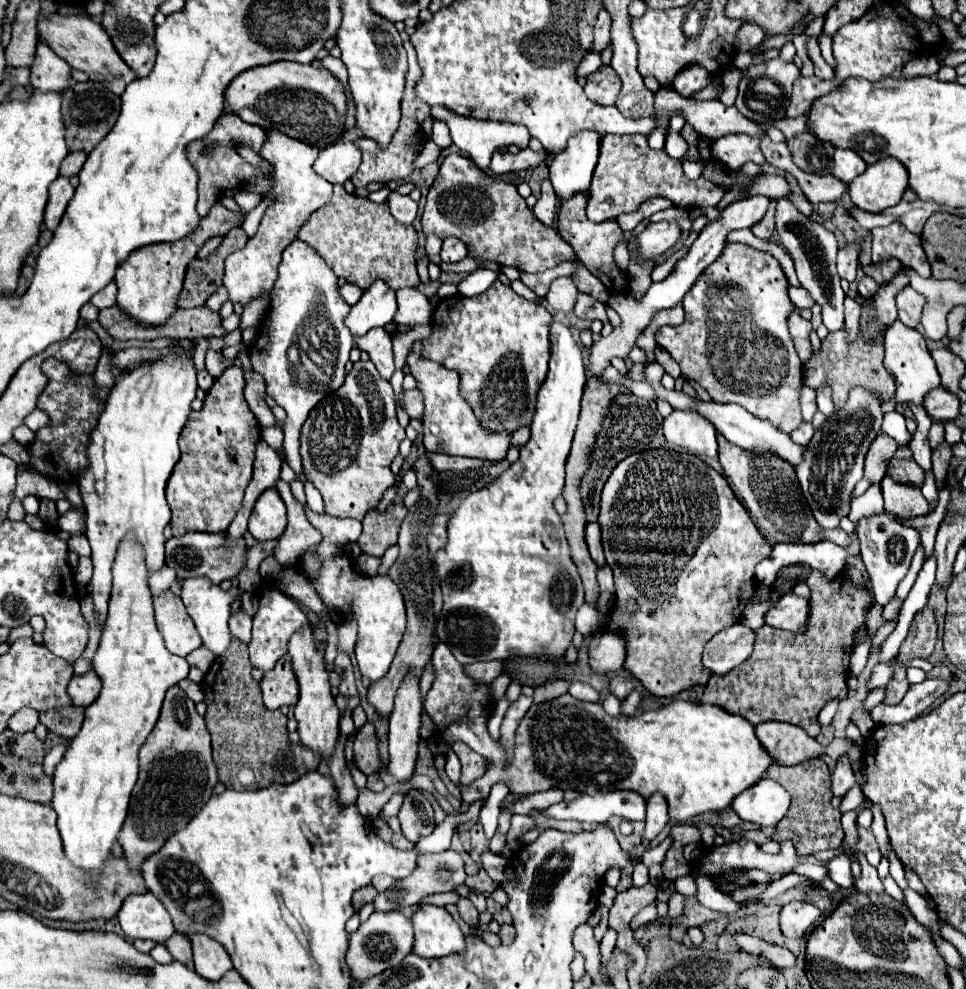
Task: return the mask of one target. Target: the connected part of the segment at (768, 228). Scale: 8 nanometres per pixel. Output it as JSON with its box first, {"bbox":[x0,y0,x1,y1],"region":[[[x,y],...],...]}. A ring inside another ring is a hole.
{"bbox":[752,200,774,240],"region":[[[774,200],[770,202],[770,208],[768,208],[766,216],[760,220],[758,226],[752,228],[752,232],[754,232],[754,236],[758,236],[762,240],[770,240],[770,236],[774,232]]]}

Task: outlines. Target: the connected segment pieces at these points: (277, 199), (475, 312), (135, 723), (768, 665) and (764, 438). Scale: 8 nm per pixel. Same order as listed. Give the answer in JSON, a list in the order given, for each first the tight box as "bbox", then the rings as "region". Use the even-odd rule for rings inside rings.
[{"bbox":[224,132,332,306],"region":[[[268,132],[268,136],[270,140],[266,140],[266,144],[262,146],[262,158],[270,162],[274,168],[272,172],[274,186],[264,194],[274,196],[274,202],[266,208],[256,236],[250,238],[242,250],[226,258],[224,286],[228,290],[228,300],[232,304],[242,304],[242,306],[250,304],[254,298],[262,294],[268,294],[274,288],[282,252],[294,240],[294,236],[298,234],[302,224],[310,218],[310,214],[326,206],[332,198],[332,184],[312,170],[312,164],[318,156],[316,146],[288,138],[282,132]]]},{"bbox":[424,282,552,430],"region":[[[494,282],[484,294],[476,298],[450,296],[444,298],[432,318],[432,338],[424,342],[424,358],[434,360],[446,368],[452,368],[460,374],[460,392],[462,398],[474,408],[482,426],[490,430],[516,430],[520,426],[528,426],[534,416],[534,396],[542,380],[546,378],[548,358],[550,358],[550,340],[548,328],[552,322],[552,314],[526,298],[518,296],[510,286],[502,282]]]},{"bbox":[52,540,188,872],"region":[[[126,540],[118,548],[118,560],[114,562],[114,586],[110,596],[110,608],[106,628],[102,630],[98,652],[92,658],[94,670],[102,680],[102,696],[86,708],[82,730],[70,740],[70,748],[54,772],[54,798],[52,808],[58,814],[58,830],[64,842],[66,858],[84,872],[100,872],[112,856],[112,846],[118,840],[118,832],[126,820],[132,788],[138,780],[138,748],[152,732],[166,690],[188,676],[188,662],[170,654],[154,622],[152,596],[148,588],[146,566],[142,564],[142,548],[134,540]]]},{"bbox":[700,570,874,738],"region":[[[812,570],[806,578],[806,584],[810,586],[812,592],[806,632],[786,632],[764,624],[762,628],[756,630],[756,644],[752,656],[738,668],[730,670],[726,676],[710,676],[700,702],[708,702],[724,708],[730,714],[742,716],[752,726],[776,720],[776,722],[788,722],[800,726],[812,738],[820,734],[820,726],[816,722],[818,712],[830,700],[844,700],[848,696],[846,678],[848,678],[850,656],[854,650],[854,636],[860,628],[866,628],[866,614],[874,600],[872,600],[872,592],[866,586],[856,586],[844,572],[828,580],[820,570]]]},{"bbox":[644,364,806,466],"region":[[[646,364],[646,366],[644,366],[644,382],[648,382],[648,384],[654,388],[656,400],[666,400],[674,410],[692,410],[692,412],[704,416],[706,420],[710,420],[710,422],[714,424],[714,428],[716,428],[718,434],[722,434],[728,442],[732,442],[732,444],[736,444],[736,446],[740,446],[740,448],[744,448],[744,450],[748,450],[748,452],[754,452],[754,454],[764,454],[764,452],[766,452],[766,454],[772,454],[772,456],[778,456],[778,458],[786,460],[786,462],[792,464],[792,466],[798,466],[798,464],[802,462],[806,448],[800,446],[800,444],[796,444],[796,442],[792,442],[792,438],[790,438],[786,432],[778,430],[770,420],[758,418],[758,416],[742,410],[738,404],[702,402],[702,400],[690,398],[690,396],[684,394],[682,390],[680,390],[680,392],[678,392],[678,390],[666,390],[666,388],[662,386],[662,382],[660,382],[662,376],[664,376],[664,368],[662,368],[660,364]],[[768,428],[772,428],[774,434],[768,434]]]}]

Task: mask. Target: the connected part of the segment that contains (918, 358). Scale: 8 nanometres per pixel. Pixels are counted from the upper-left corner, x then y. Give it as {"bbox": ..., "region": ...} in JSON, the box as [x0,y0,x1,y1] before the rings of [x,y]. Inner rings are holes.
{"bbox":[881,320,940,413],"region":[[[896,320],[884,334],[884,368],[894,376],[896,380],[896,396],[888,402],[882,404],[881,409],[883,413],[888,413],[894,410],[898,404],[916,404],[920,408],[924,408],[924,398],[930,390],[940,386],[940,376],[936,370],[936,364],[926,348],[926,340],[924,336],[914,330],[904,326],[900,320]]]}

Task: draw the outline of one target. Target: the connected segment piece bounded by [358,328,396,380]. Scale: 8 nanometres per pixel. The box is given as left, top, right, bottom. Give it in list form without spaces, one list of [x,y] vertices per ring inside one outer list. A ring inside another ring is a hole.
[[[372,328],[362,340],[358,340],[358,348],[370,354],[370,360],[376,364],[378,372],[384,380],[390,380],[396,366],[394,366],[394,352],[392,352],[392,338],[384,328]]]

